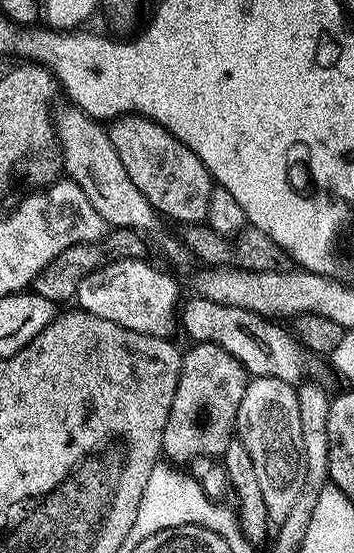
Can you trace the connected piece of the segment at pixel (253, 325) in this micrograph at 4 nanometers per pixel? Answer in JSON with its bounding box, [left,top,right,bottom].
[181,296,304,384]

